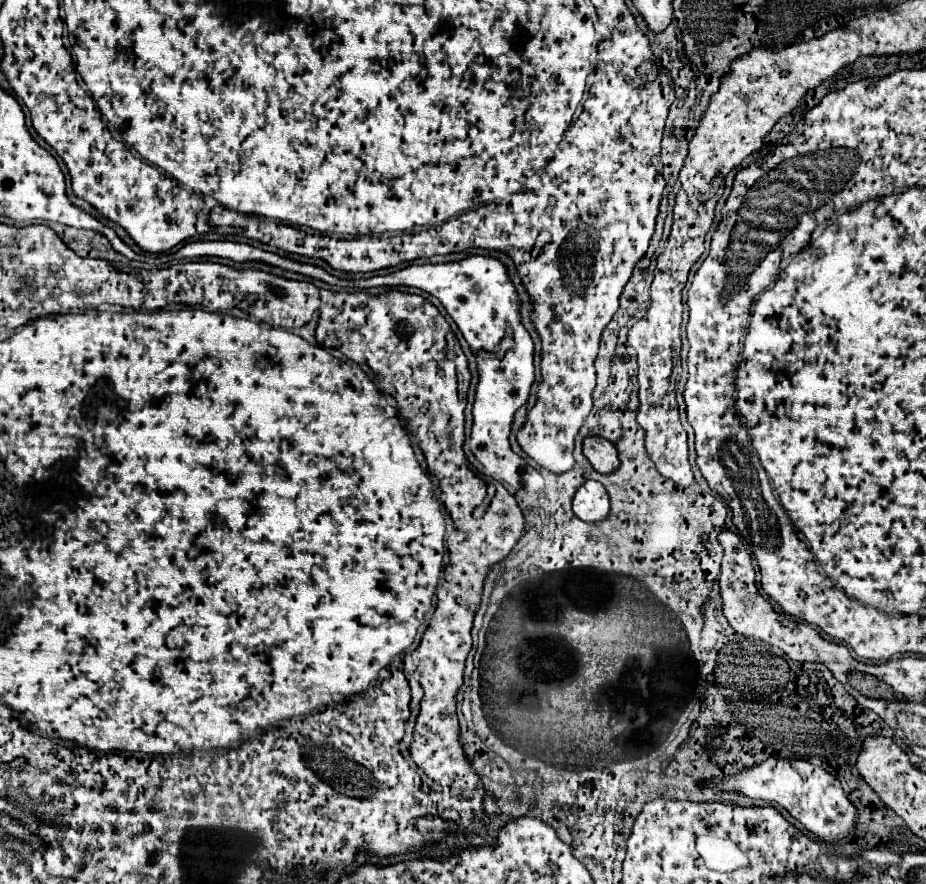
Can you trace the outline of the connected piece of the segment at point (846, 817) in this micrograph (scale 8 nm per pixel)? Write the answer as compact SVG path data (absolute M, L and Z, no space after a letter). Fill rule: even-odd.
M769 757L767 761L747 767L735 775L727 775L715 781L709 781L713 787L721 791L741 793L755 801L773 801L779 803L791 817L795 817L807 831L825 839L827 843L847 835L855 827L857 809L847 799L841 783L821 767L815 767L801 759L777 759Z

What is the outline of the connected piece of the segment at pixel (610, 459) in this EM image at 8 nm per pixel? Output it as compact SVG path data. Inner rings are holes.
M585 437L583 439L583 455L589 459L593 469L599 473L613 473L619 467L617 449L607 439Z

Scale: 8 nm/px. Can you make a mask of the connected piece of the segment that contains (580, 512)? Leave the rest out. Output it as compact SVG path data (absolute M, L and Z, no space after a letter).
M585 481L575 491L573 513L587 523L603 521L609 515L609 497L605 487L597 481Z

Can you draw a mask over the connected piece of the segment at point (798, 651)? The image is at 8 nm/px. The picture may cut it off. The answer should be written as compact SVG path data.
M723 531L719 535L719 543L725 549L723 563L721 563L723 613L725 613L727 621L731 623L731 627L739 635L745 635L745 637L753 637L753 639L761 639L765 643L771 643L771 645L783 649L793 661L801 661L801 663L805 661L805 655L817 655L821 661L829 661L829 655L849 655L847 647L823 639L807 623L795 621L789 615L781 615L781 613L777 613L771 607L771 603L755 587L755 571L753 571L753 565L751 565L751 555L743 547L743 543L741 543L741 539L737 535L733 535L731 531Z

